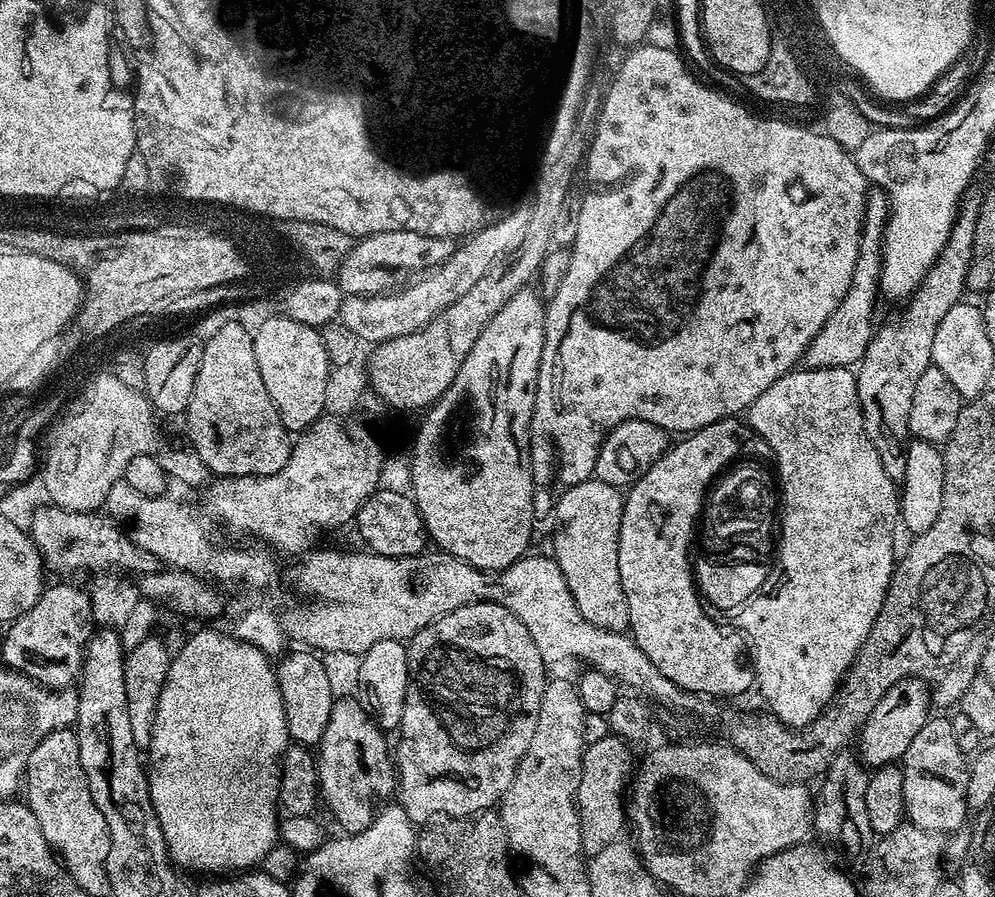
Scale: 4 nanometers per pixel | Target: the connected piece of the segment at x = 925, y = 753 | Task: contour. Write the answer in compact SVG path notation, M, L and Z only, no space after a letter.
M936 718L924 723L922 730L914 734L914 742L906 746L902 767L902 794L907 819L933 834L959 833L965 827L964 815L968 816L970 812L965 803L968 773L965 753L958 748L951 723Z

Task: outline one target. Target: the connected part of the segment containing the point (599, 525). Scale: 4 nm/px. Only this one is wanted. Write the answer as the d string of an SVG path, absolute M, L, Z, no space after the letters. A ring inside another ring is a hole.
M595 478L565 487L556 504L556 541L552 548L557 566L574 594L574 602L594 626L608 631L627 633L624 621L626 594L622 590L622 578L618 574L618 538L624 513L624 496L615 484L607 484Z

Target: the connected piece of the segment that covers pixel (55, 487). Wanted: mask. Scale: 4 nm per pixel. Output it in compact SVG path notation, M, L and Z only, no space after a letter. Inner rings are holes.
M110 370L90 377L85 382L84 389L80 393L77 391L67 401L64 410L43 433L42 451L38 456L38 476L40 472L40 480L44 483L43 491L47 499L72 514L95 513L105 503L110 486L114 486L116 480L123 477L124 468L130 462L130 458L157 451L156 443L160 440L160 428L156 425L156 419L157 413L148 403L147 395L143 391L130 389Z

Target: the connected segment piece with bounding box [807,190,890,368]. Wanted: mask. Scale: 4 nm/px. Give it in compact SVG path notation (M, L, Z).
M876 190L869 195L864 207L864 226L860 229L860 257L856 263L856 273L852 284L837 311L828 317L822 330L808 345L807 355L812 356L811 367L846 368L859 365L874 335L872 315L876 312L876 296L880 291L880 269L882 267L882 241L884 227L888 224L890 209L888 197L883 191Z

